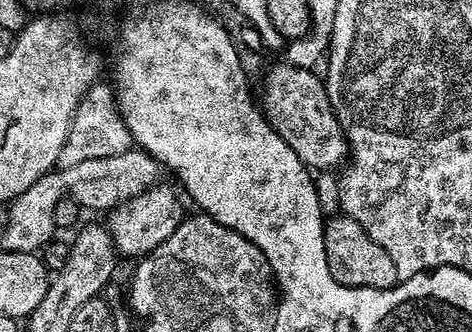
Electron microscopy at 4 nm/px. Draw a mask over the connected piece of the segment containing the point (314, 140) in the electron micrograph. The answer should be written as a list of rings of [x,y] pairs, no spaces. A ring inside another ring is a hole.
[[[285,62],[274,64],[271,68],[270,66],[271,64],[261,77],[261,80],[263,79],[262,100],[260,96],[262,115],[266,117],[272,130],[276,130],[276,134],[280,134],[280,138],[284,138],[284,142],[288,142],[292,150],[296,150],[296,154],[307,168],[337,169],[347,159],[348,145],[346,134],[332,110],[332,102],[326,93],[323,77],[317,71],[294,68]]]

